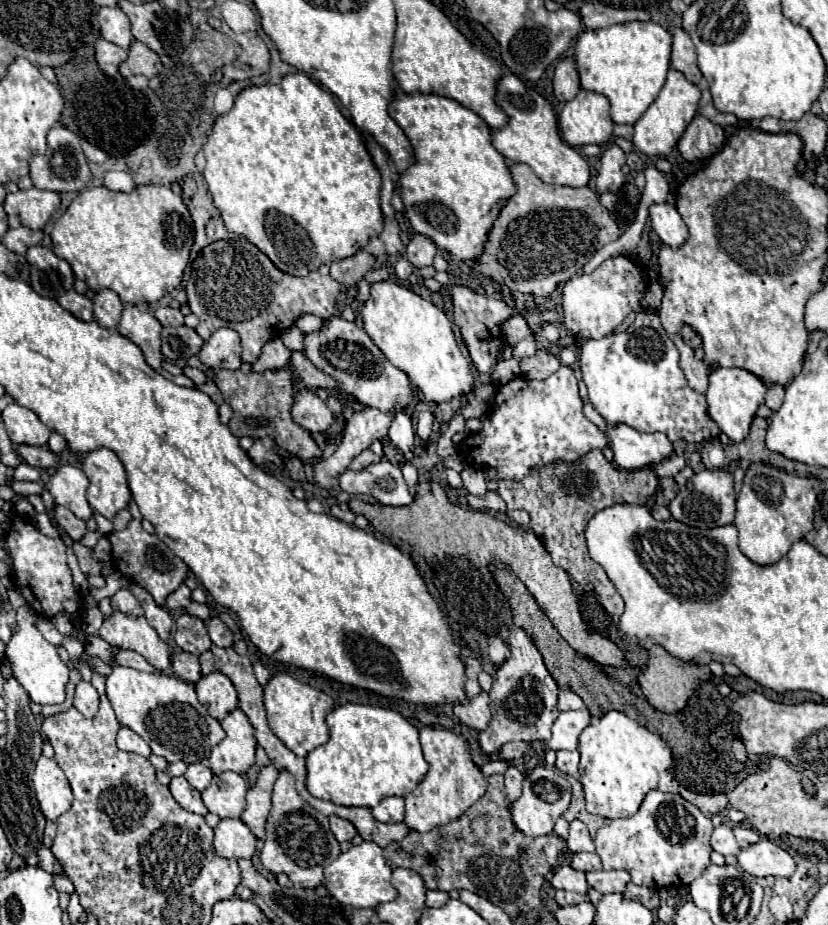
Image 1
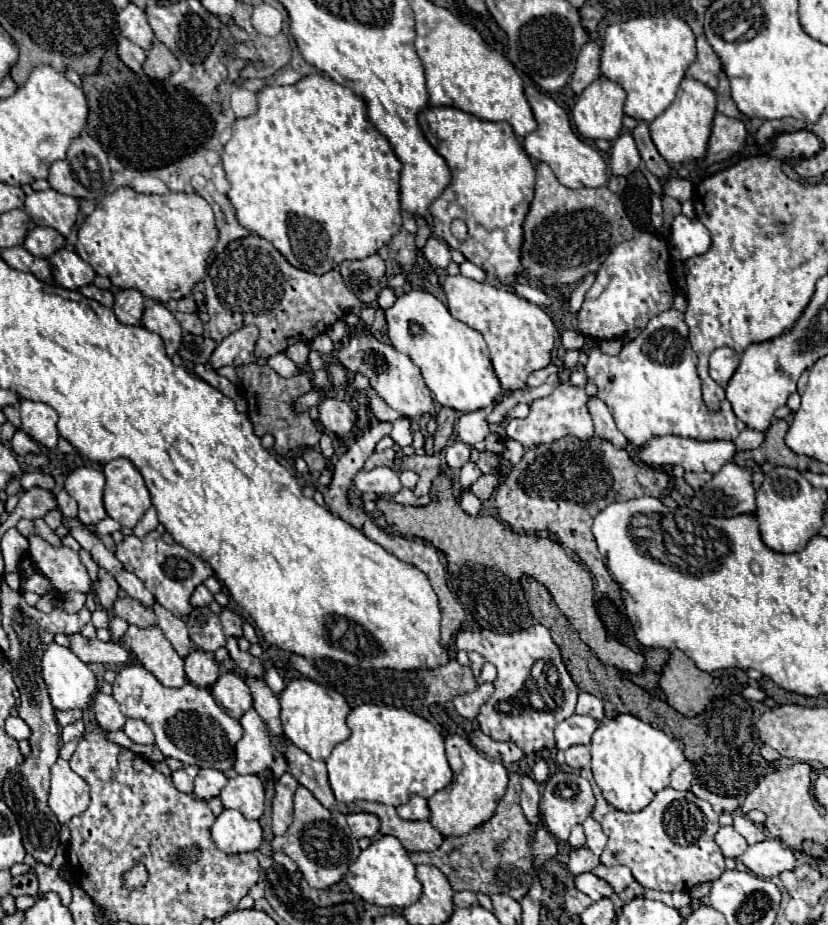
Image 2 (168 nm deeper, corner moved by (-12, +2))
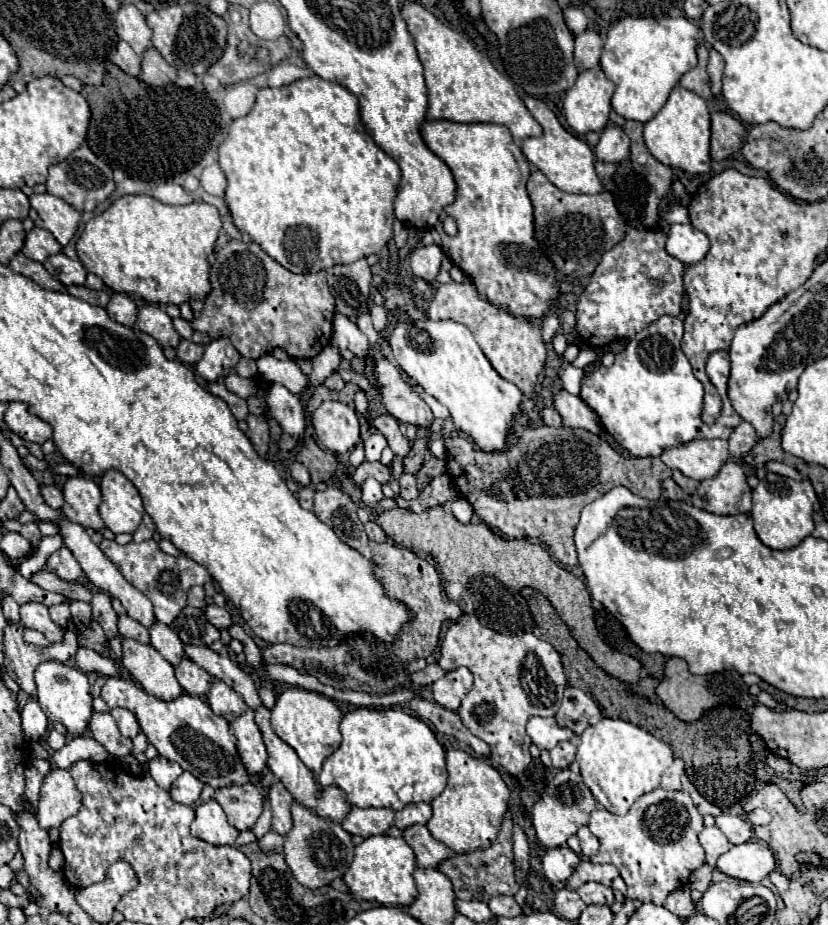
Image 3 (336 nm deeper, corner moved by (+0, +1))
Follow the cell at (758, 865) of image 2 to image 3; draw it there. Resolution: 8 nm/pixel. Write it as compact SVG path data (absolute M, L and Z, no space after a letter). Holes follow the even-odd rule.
M746 842L740 846L730 846L716 862L716 868L730 878L760 882L774 870L776 862L772 850L762 842Z

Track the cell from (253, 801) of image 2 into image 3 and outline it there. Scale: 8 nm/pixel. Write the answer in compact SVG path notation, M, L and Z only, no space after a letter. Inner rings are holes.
M244 784L244 786L230 786L216 790L218 804L228 816L228 822L236 830L250 830L262 814L264 796L258 786Z

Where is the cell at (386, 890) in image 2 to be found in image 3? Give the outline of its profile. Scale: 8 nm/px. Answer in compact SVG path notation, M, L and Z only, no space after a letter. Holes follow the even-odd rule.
M370 836L356 846L354 862L350 864L344 882L350 888L350 892L358 898L378 902L384 906L410 906L412 900L416 900L418 896L412 878L414 870L416 870L414 850L404 842L404 838Z

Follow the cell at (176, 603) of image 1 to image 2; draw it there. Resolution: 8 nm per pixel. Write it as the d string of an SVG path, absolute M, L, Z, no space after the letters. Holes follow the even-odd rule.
M198 585L196 591L194 591L192 597L190 597L190 605L192 605L192 607L206 607L206 605L210 605L212 599L214 599L212 593L210 593L204 585Z

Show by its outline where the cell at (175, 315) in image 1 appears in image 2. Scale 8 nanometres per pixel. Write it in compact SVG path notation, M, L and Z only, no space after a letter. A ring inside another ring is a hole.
M172 311L172 315L176 317L176 321L180 323L180 327L188 333L200 335L202 333L202 321L198 319L196 313L182 313L182 311Z

